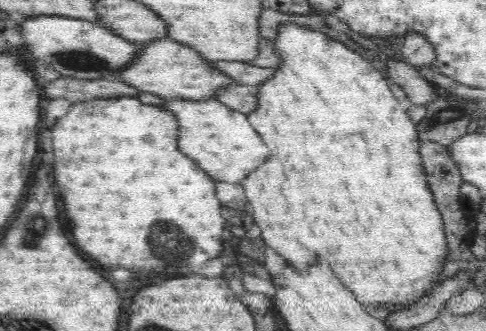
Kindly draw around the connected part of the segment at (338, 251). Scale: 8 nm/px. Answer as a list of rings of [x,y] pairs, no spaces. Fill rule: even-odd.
[[[287,22],[277,28],[277,34],[273,38],[276,52],[282,56],[282,64],[276,67],[276,74],[264,84],[257,94],[257,110],[249,114],[249,120],[253,120],[253,128],[257,128],[259,136],[273,148],[273,160],[269,160],[269,168],[261,168],[257,176],[249,176],[245,180],[243,188],[247,192],[249,204],[253,208],[253,218],[263,230],[263,240],[267,246],[271,246],[277,254],[281,254],[289,266],[297,270],[305,270],[309,264],[313,264],[313,258],[329,258],[329,264],[335,272],[335,276],[341,278],[341,282],[355,292],[355,298],[359,302],[379,304],[391,313],[403,310],[411,300],[420,300],[427,296],[433,286],[439,284],[439,272],[445,266],[445,258],[449,254],[445,231],[443,231],[443,217],[435,205],[435,198],[427,184],[427,175],[423,171],[423,161],[419,155],[420,140],[416,130],[416,124],[407,115],[405,104],[396,100],[392,94],[387,80],[381,76],[371,62],[363,56],[349,49],[346,45],[337,42],[334,38],[309,30],[304,26]]]

